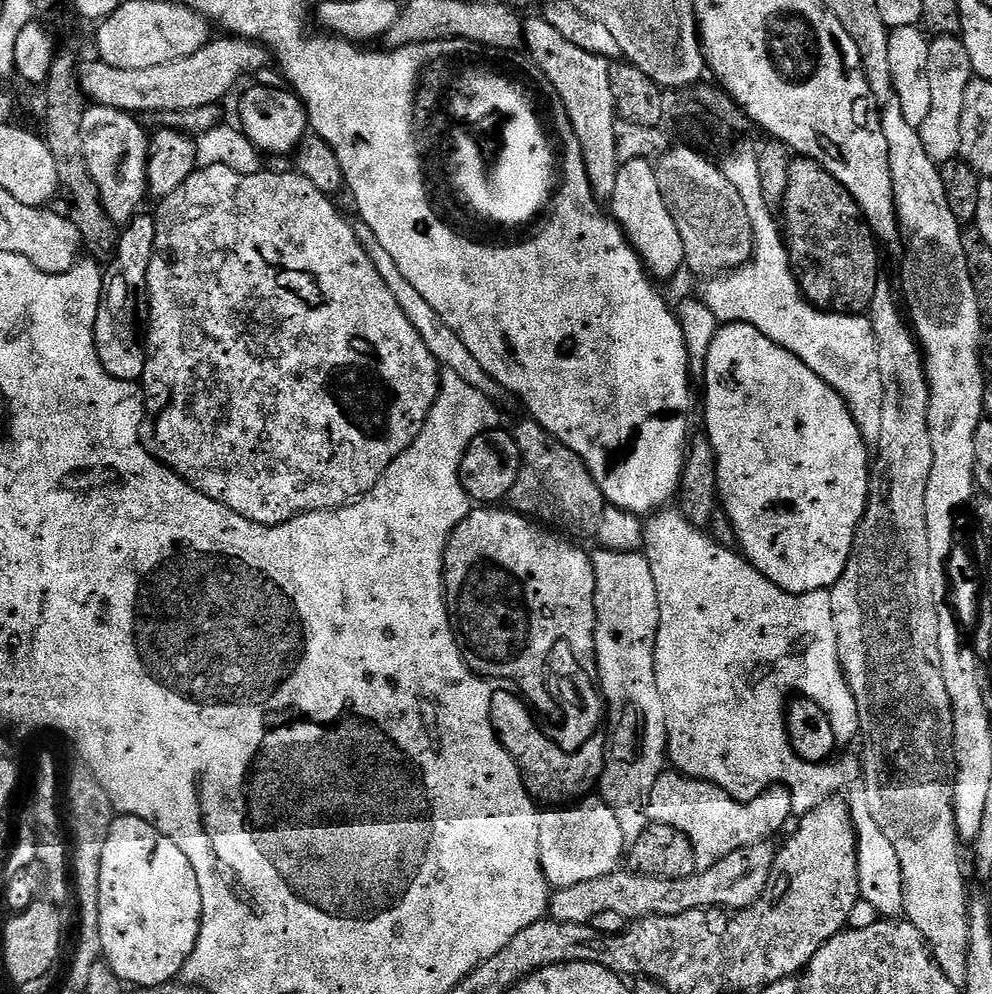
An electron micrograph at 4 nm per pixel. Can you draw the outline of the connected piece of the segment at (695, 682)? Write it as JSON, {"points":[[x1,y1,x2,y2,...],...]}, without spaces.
{"points":[[605,505,602,522,596,535,597,543,601,547,618,550,619,552,634,552,642,548,644,556,650,562,650,574,654,574,654,586,658,594,659,626,655,638,655,682,658,684,658,692,662,698,663,713,666,716,667,746,671,765,693,780,705,780,711,784,717,784,724,793,732,796,735,800,741,800,743,804,749,804,754,798,758,798,769,788,780,785,788,789,792,794,793,813,803,814,812,812,823,804,825,800,833,799,840,791,859,777,862,772,862,764,859,759,848,756,845,760,837,759,835,762,823,764,811,764,794,754,794,750,788,741,788,731,784,725,784,709,791,696,803,696,805,699,818,702,818,706,825,710,830,718,831,725,836,729,836,737,841,742,853,742,859,737,860,719,858,718,857,703,854,702,853,692,845,680,841,670,840,659,837,650,837,631,834,630,834,614,832,613,832,597,827,591,807,592,801,596,795,596,792,592,782,590,774,586,761,574,753,564,748,563,739,551,718,546,707,531,694,527,689,520,685,520,676,510,660,510,647,517,644,530,643,521,633,515,632,512,624,511,620,507]]}

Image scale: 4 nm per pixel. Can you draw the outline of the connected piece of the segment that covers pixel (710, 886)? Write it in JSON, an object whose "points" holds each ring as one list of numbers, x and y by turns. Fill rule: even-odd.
{"points":[[772,842,751,844,742,850,734,850,726,858,722,858,714,866,698,870,690,878,681,880,663,880,653,876,638,876,628,870,617,870,598,878,594,882,578,882,578,886,559,889,550,900,551,919,575,924,590,924,596,914,602,911,622,914,628,922,643,920,646,916,673,916,689,912,695,908,722,908,725,910,739,910,749,908,755,900,760,899,768,891,776,862,777,845]]}

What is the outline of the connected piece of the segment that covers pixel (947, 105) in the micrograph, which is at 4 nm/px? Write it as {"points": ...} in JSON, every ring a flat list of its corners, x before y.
{"points":[[936,36,930,43,930,114,919,128,922,146,926,154,938,166,959,157,962,140,962,101,966,98,966,86,973,80,970,54,956,36]]}

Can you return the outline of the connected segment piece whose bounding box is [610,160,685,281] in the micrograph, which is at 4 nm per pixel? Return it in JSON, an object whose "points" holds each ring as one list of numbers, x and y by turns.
{"points":[[635,160,619,165,610,212,628,237,628,243,644,261,644,267,657,281,668,280,679,268,685,267,682,236,678,234,678,226,674,226,674,218,670,218,670,210,666,210,666,202,662,202,653,161]]}

